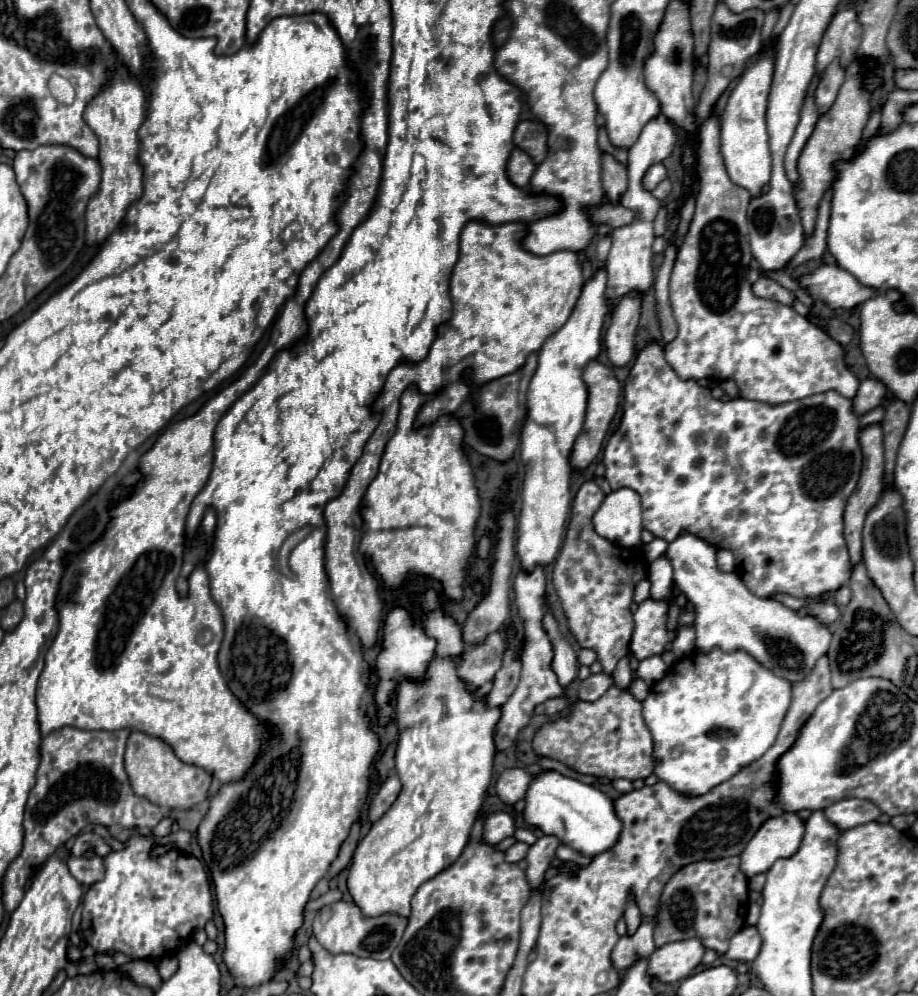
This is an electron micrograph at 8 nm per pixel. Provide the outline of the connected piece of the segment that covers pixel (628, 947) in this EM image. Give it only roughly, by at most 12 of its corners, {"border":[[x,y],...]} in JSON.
{"border":[[653,921],[621,937],[611,953],[617,971],[655,951]]}

